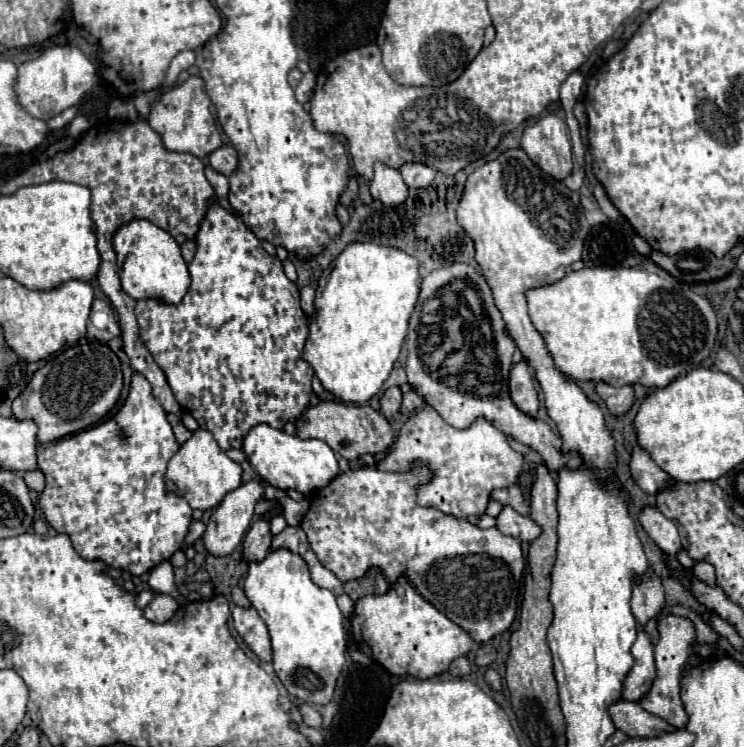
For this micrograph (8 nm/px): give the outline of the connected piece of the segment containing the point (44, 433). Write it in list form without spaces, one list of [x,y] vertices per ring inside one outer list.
[[[84,340],[68,348],[56,360],[34,372],[26,390],[14,400],[12,410],[18,420],[30,418],[38,424],[38,442],[48,444],[68,434],[90,428],[116,404],[122,390],[122,370],[118,356],[104,342]]]

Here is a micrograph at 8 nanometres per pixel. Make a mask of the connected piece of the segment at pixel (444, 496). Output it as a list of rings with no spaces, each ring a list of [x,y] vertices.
[[[424,406],[400,430],[390,452],[378,462],[378,470],[406,472],[414,460],[428,464],[434,470],[432,482],[420,486],[420,506],[436,508],[454,518],[478,524],[486,512],[490,494],[500,488],[518,484],[524,456],[510,448],[508,438],[488,420],[480,418],[466,430],[456,430],[432,408]]]

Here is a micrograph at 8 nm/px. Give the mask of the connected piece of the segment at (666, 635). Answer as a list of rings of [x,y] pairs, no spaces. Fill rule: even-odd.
[[[666,616],[662,618],[662,622],[658,624],[660,630],[660,642],[654,648],[654,660],[656,660],[656,678],[652,682],[652,688],[648,690],[648,694],[638,702],[644,710],[648,710],[650,714],[666,720],[670,726],[674,728],[684,728],[688,722],[688,714],[682,706],[680,700],[680,672],[682,666],[688,662],[688,658],[692,654],[698,654],[702,658],[710,656],[710,654],[720,654],[718,646],[698,646],[698,648],[690,648],[690,642],[694,640],[694,626],[690,620],[680,618],[680,616]]]

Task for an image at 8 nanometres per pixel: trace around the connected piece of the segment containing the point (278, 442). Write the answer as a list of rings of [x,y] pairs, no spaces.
[[[258,424],[250,428],[250,432],[244,438],[242,452],[246,454],[254,472],[264,482],[280,490],[294,488],[294,490],[300,490],[302,494],[312,494],[314,490],[324,488],[338,474],[338,462],[326,442],[302,440],[298,436],[286,434],[284,430],[270,428],[268,424]]]

